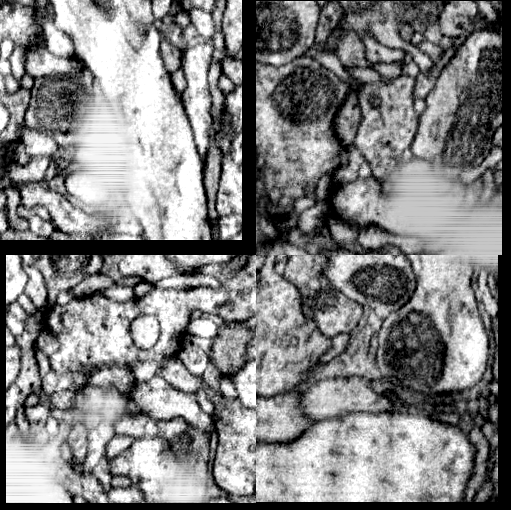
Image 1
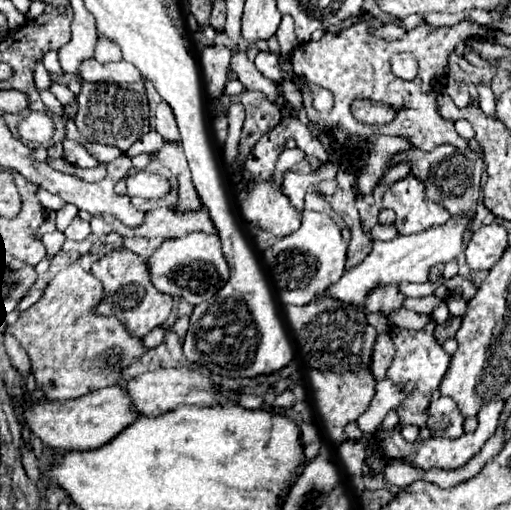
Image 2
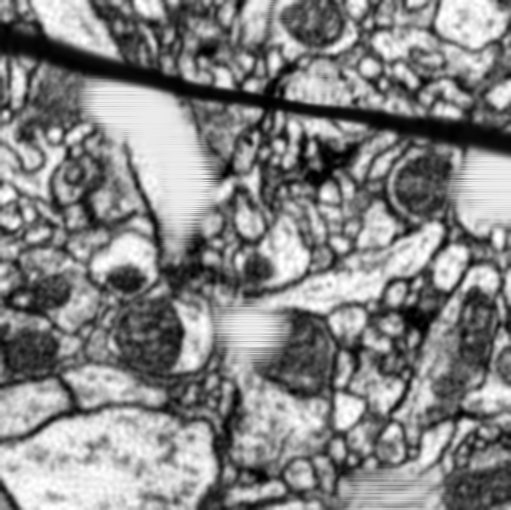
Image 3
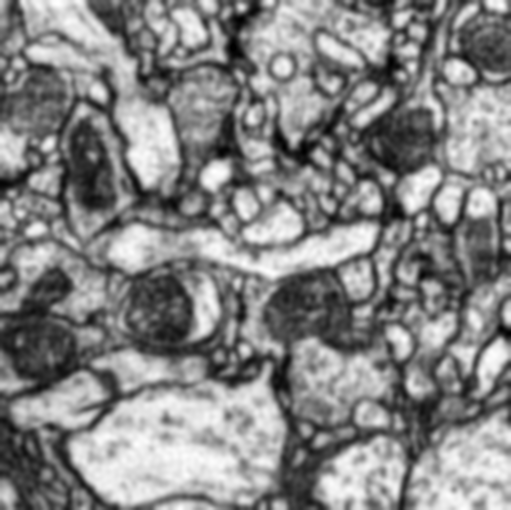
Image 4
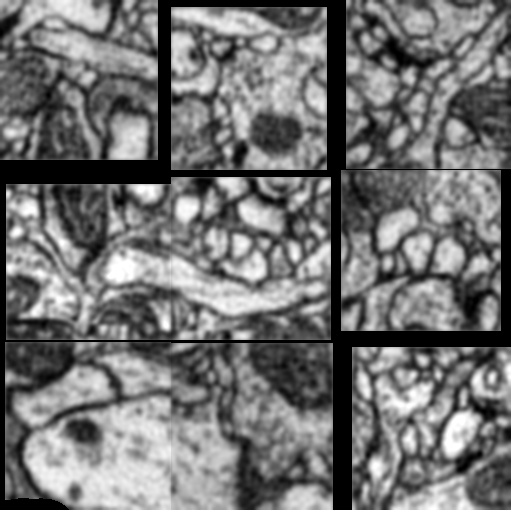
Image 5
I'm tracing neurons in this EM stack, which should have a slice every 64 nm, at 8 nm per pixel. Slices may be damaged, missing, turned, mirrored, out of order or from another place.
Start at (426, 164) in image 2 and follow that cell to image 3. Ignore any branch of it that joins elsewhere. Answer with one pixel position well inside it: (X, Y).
(421, 182)

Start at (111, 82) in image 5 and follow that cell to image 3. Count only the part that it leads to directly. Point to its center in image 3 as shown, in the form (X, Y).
(224, 109)

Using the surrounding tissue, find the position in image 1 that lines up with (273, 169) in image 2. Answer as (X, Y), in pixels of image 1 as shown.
(13, 428)

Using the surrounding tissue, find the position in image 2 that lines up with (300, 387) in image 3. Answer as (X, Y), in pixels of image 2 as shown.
(346, 376)

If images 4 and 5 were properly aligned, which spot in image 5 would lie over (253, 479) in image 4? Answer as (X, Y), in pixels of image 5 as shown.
(180, 506)

